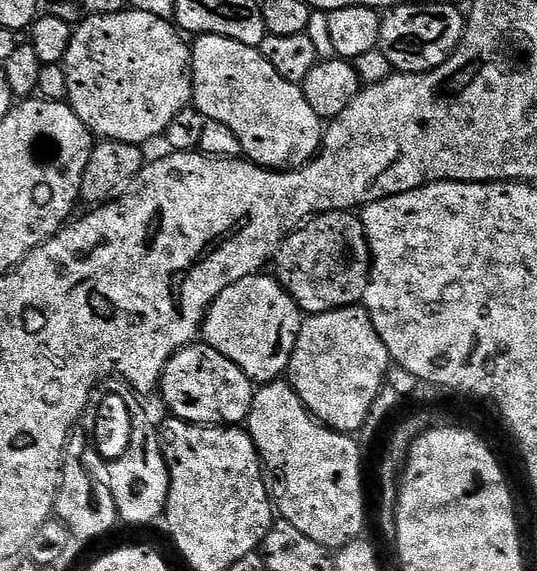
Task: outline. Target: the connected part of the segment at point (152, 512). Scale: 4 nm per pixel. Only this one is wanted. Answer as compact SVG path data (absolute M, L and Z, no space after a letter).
M137 405L131 407L131 413L132 441L130 447L122 458L106 464L105 482L110 492L113 493L120 520L125 525L126 523L149 525L166 514L171 475L168 473L158 426L153 425Z

